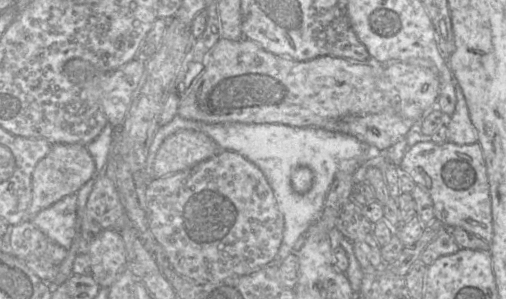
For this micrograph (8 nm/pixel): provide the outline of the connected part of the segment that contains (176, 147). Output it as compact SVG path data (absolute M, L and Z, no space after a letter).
M181 130L167 137L159 147L153 165L154 178L186 170L220 151L206 134Z

